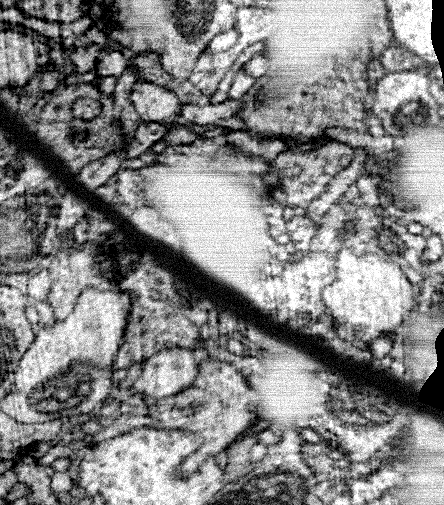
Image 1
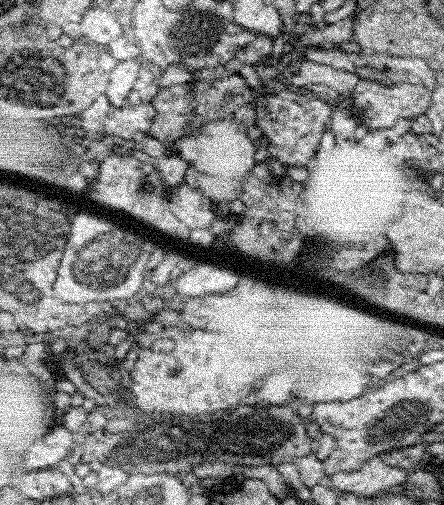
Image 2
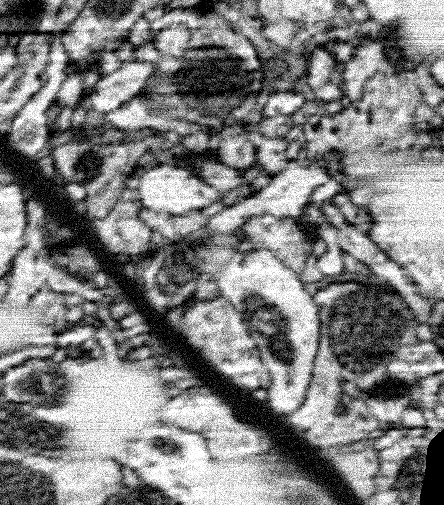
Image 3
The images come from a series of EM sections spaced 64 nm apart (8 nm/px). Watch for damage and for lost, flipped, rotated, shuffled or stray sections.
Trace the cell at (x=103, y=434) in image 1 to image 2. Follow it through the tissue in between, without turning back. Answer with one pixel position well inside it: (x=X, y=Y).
(x=174, y=321)

